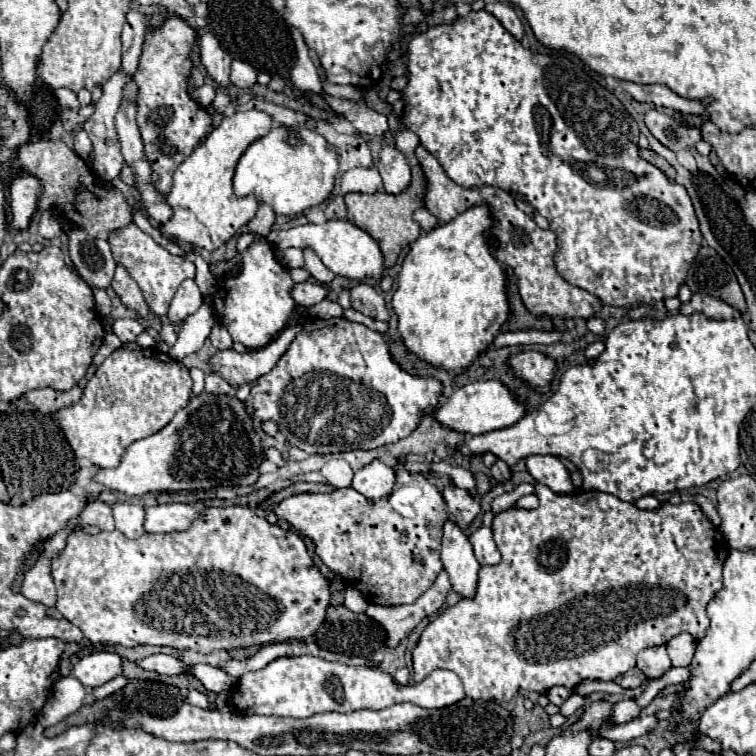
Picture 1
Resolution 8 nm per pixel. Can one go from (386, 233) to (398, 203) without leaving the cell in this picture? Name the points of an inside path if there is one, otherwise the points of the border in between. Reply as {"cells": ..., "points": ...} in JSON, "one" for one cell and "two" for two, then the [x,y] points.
{"cells":"one","points":[[394,219]]}

